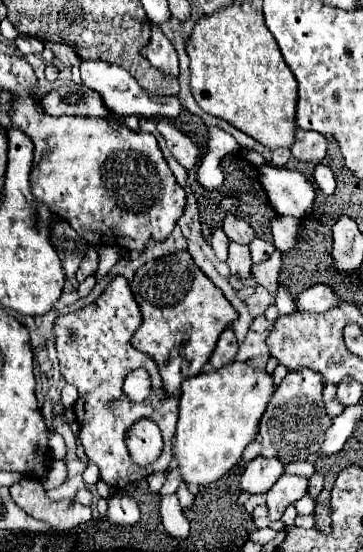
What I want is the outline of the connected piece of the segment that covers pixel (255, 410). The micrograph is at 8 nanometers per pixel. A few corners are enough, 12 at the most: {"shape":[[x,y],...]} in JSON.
{"shape":[[244,362],[182,382],[174,458],[220,480],[258,434],[272,376]]}

